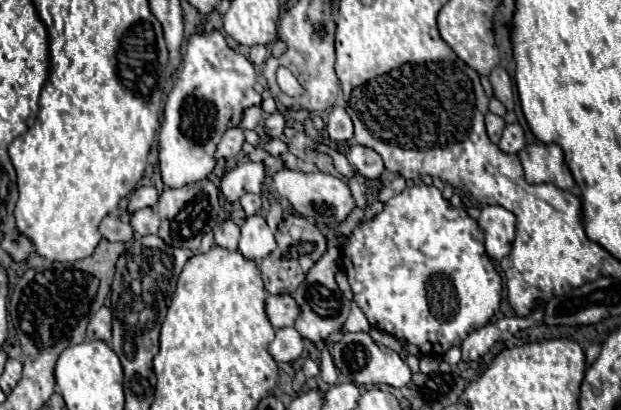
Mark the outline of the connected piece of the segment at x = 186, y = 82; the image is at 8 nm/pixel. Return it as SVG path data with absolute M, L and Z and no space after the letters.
M210 31L206 35L192 35L182 59L182 67L178 71L178 77L174 81L172 91L168 93L166 105L164 105L164 121L160 127L160 175L166 187L184 187L186 183L196 183L198 179L206 179L214 167L216 167L216 147L222 139L222 135L238 127L244 115L244 109L256 105L260 107L262 95L254 91L256 73L254 65L244 57L234 53L224 35L220 31Z

